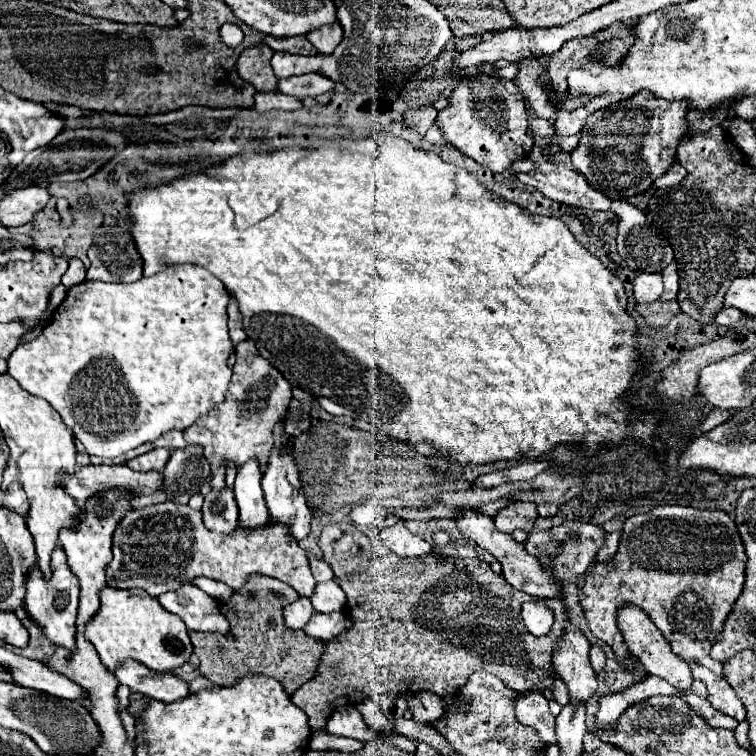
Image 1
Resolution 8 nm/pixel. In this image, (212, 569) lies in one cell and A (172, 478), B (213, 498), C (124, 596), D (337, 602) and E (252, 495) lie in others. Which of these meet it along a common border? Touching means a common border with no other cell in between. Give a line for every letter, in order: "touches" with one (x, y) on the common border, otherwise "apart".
A: touches (175, 502)
B: touches (214, 531)
C: touches (132, 588)
D: touches (314, 591)
E: touches (254, 530)

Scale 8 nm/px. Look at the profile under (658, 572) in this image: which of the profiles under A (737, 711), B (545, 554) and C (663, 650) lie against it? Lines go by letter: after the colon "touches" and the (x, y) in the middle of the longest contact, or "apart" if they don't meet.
A: touches (707, 669)
B: touches (590, 568)
C: touches (653, 623)

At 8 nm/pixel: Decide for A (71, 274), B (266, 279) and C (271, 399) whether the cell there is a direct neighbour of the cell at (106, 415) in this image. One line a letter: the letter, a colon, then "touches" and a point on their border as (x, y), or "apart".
A: touches (75, 284)
B: touches (164, 269)
C: touches (215, 406)

